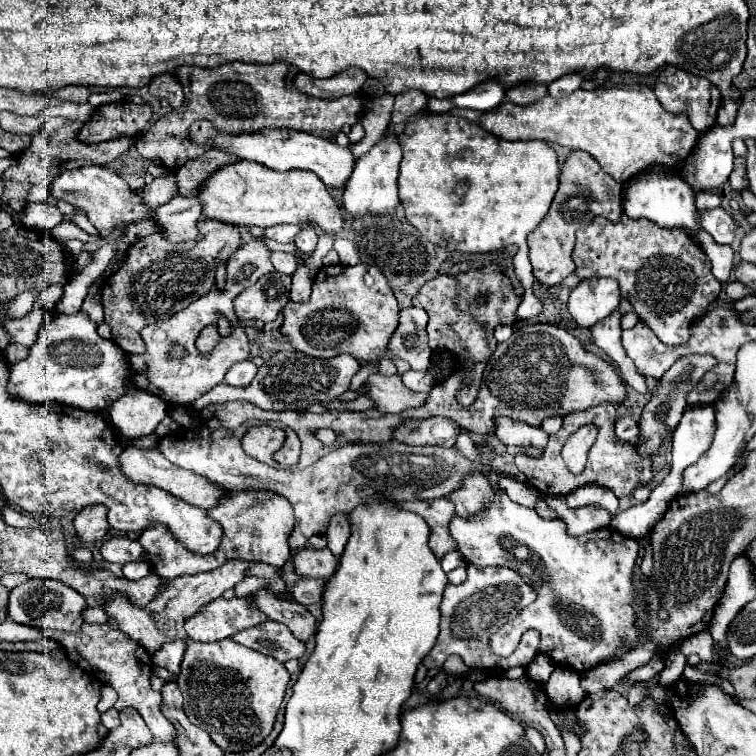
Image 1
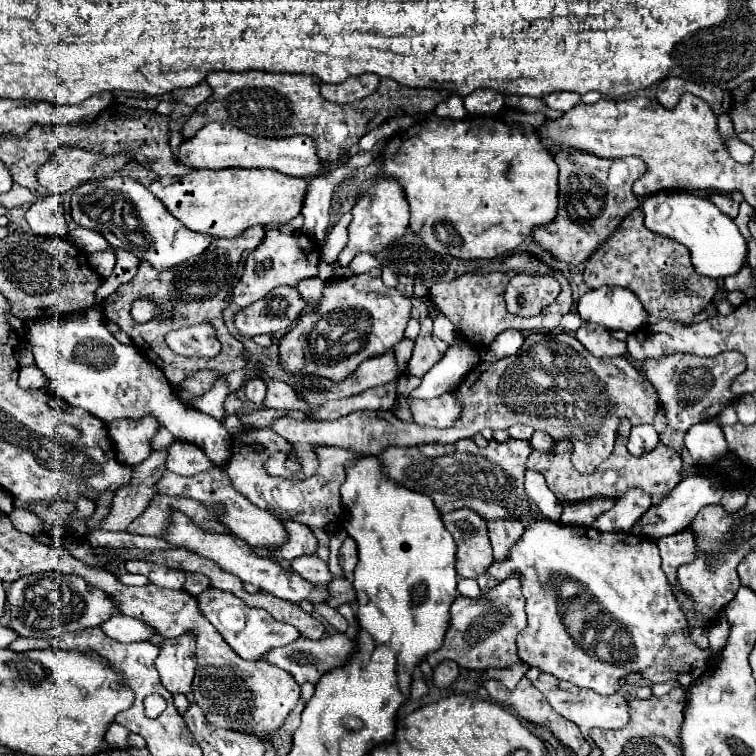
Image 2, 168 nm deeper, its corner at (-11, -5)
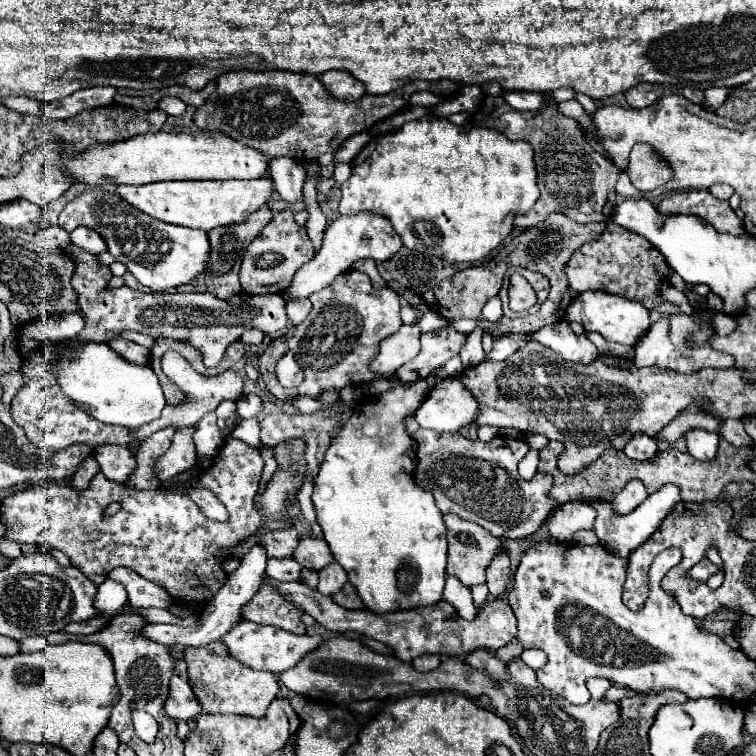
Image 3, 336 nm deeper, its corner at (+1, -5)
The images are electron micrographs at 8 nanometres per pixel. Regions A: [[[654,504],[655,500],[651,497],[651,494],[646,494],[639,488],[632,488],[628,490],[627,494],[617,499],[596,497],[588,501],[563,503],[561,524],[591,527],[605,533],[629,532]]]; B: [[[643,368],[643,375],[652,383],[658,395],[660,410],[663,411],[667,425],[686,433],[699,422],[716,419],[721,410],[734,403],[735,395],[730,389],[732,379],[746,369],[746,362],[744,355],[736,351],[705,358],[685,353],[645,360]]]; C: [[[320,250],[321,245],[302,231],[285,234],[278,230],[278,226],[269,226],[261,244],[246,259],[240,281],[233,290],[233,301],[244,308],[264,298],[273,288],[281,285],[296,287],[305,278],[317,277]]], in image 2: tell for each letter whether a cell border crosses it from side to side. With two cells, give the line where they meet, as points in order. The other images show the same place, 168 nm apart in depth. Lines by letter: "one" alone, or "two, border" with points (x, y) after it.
A: two, border (616, 499), (609, 509), (600, 513), (594, 519), (591, 526)
B: one
C: one

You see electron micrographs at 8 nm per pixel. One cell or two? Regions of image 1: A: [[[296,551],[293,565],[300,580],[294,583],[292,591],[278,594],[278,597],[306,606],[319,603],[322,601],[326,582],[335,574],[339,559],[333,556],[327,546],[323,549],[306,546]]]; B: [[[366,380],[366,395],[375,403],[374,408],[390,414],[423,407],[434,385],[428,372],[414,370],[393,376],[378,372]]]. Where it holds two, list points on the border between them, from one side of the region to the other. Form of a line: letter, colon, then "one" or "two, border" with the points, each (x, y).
A: two, border (300, 578), (321, 577), (326, 581)
B: two, border (400, 375), (400, 380), (409, 389), (429, 392)

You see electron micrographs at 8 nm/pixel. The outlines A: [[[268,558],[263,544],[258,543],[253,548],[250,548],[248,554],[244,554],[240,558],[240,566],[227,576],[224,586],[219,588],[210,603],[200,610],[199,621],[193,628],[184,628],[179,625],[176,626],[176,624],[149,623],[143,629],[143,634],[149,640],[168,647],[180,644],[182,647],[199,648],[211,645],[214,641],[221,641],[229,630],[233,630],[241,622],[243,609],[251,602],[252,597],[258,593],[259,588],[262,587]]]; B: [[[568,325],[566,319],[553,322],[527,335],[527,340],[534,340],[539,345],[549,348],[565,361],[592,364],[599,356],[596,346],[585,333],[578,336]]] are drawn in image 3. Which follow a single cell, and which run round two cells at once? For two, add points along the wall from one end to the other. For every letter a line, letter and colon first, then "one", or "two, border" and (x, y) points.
A: one
B: one

